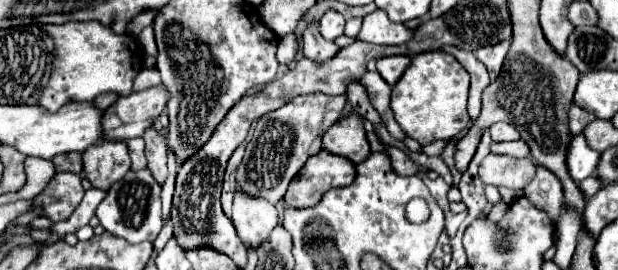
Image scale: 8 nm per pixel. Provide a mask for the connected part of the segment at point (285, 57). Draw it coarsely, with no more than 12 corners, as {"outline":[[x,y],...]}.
{"outline":[[296,34],[282,36],[278,42],[278,62],[290,64],[300,42]]}

